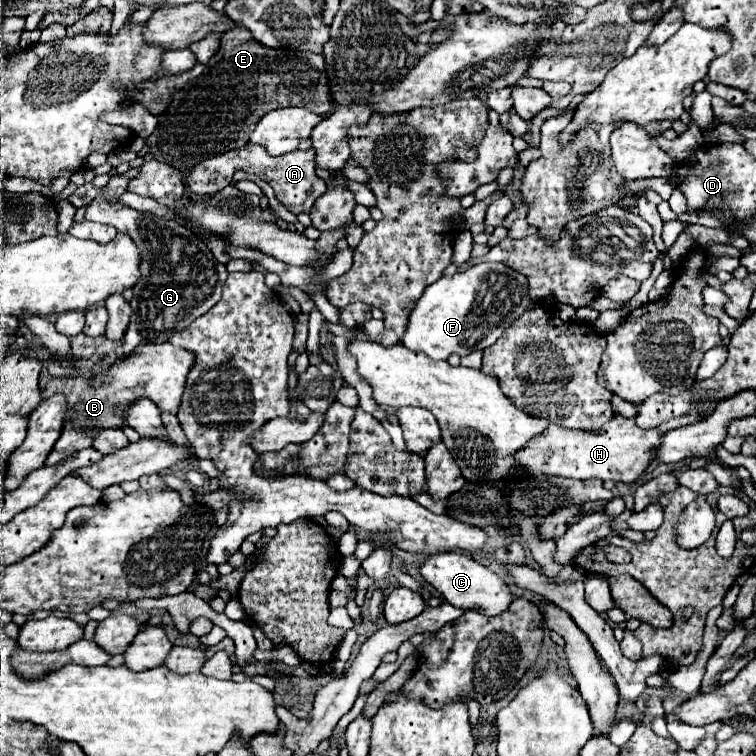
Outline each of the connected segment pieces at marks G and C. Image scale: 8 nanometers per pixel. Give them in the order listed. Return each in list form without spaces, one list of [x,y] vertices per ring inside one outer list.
[[[124,174],[112,176],[106,184],[106,194],[98,196],[86,208],[86,220],[112,224],[118,232],[128,234],[140,250],[142,276],[134,286],[134,298],[130,302],[132,316],[128,330],[122,338],[124,356],[136,350],[140,344],[158,342],[162,336],[172,336],[174,332],[190,326],[196,318],[200,318],[220,300],[222,284],[228,276],[226,266],[212,256],[210,248],[196,230],[186,228],[176,220],[136,212],[118,204],[116,198],[126,192],[128,182],[130,178]]]
[[[462,552],[430,556],[420,566],[420,574],[428,584],[432,584],[444,596],[446,602],[464,610],[476,608],[476,610],[484,610],[488,616],[496,616],[504,612],[508,604],[514,600],[514,594],[508,590],[508,584],[498,574],[494,574],[492,570],[488,570],[486,566],[478,564],[468,554],[462,554]]]

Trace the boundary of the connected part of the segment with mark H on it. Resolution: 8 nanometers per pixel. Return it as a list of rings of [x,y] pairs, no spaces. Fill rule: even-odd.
[[[690,410],[688,416],[680,420],[668,420],[660,428],[642,430],[634,424],[634,420],[626,420],[622,416],[614,416],[604,424],[600,432],[584,432],[570,430],[558,424],[550,424],[548,430],[532,438],[524,450],[516,452],[516,464],[522,472],[540,472],[546,476],[562,476],[562,478],[600,478],[600,480],[616,480],[616,482],[634,482],[646,470],[646,466],[654,458],[654,448],[660,442],[658,438],[672,428],[680,428],[686,424],[698,422],[698,412]]]

